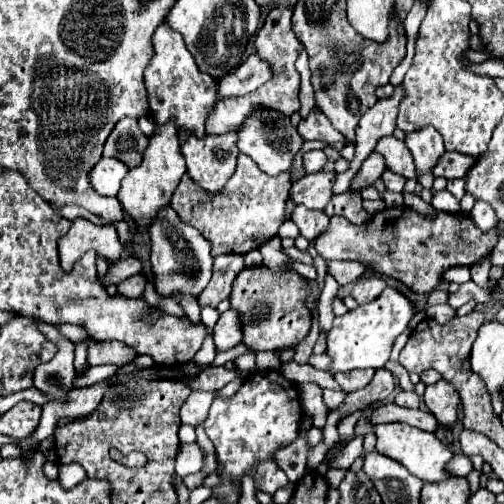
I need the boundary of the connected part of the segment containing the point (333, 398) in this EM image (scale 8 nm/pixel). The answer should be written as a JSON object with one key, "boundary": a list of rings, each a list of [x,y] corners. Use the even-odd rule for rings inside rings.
{"boundary":[[[324,390],[324,402],[326,402],[328,410],[338,410],[344,404],[346,396],[348,396],[348,392],[342,392],[342,390],[338,390],[338,392]]]}

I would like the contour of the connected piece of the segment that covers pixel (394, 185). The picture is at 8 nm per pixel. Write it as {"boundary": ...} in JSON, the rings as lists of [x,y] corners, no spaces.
{"boundary":[[[386,170],[386,172],[382,174],[382,180],[384,180],[386,188],[388,188],[388,190],[394,190],[394,192],[402,192],[402,188],[404,188],[404,184],[406,184],[406,178],[402,178],[402,176],[398,176],[398,174],[390,172],[390,170]]]}

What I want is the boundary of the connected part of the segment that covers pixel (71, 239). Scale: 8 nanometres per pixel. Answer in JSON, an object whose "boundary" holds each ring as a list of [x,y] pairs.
{"boundary":[[[76,218],[68,234],[58,242],[62,268],[70,270],[86,250],[96,250],[98,256],[106,256],[114,262],[122,252],[122,244],[118,244],[118,234],[112,226],[98,226],[86,218]]]}

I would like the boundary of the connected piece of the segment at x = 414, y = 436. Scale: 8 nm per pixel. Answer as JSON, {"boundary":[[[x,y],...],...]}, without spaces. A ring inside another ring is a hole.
{"boundary":[[[378,424],[374,426],[374,432],[378,436],[378,442],[376,442],[376,450],[382,452],[384,456],[400,462],[412,476],[420,478],[422,482],[444,482],[450,478],[446,466],[448,462],[454,458],[454,452],[442,444],[432,432],[426,432],[426,430],[418,430],[410,424]]]}

